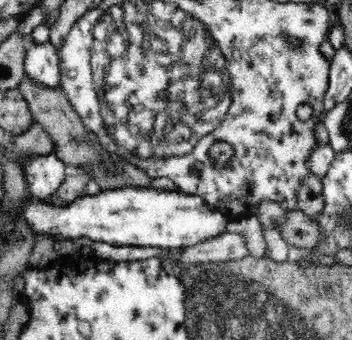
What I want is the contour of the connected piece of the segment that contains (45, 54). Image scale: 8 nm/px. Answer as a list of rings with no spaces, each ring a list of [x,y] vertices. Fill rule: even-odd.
[[[50,39],[42,44],[31,42],[27,45],[25,58],[22,60],[22,72],[36,79],[38,83],[50,87],[58,86],[61,80],[58,52],[59,48]]]

